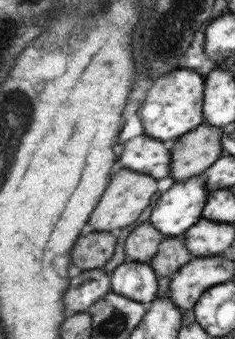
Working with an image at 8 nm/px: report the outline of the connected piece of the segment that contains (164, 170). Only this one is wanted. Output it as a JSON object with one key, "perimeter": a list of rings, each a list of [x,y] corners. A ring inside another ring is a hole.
{"perimeter":[[[143,135],[127,140],[119,154],[121,168],[152,176],[155,180],[170,176],[171,152],[161,141]]]}

